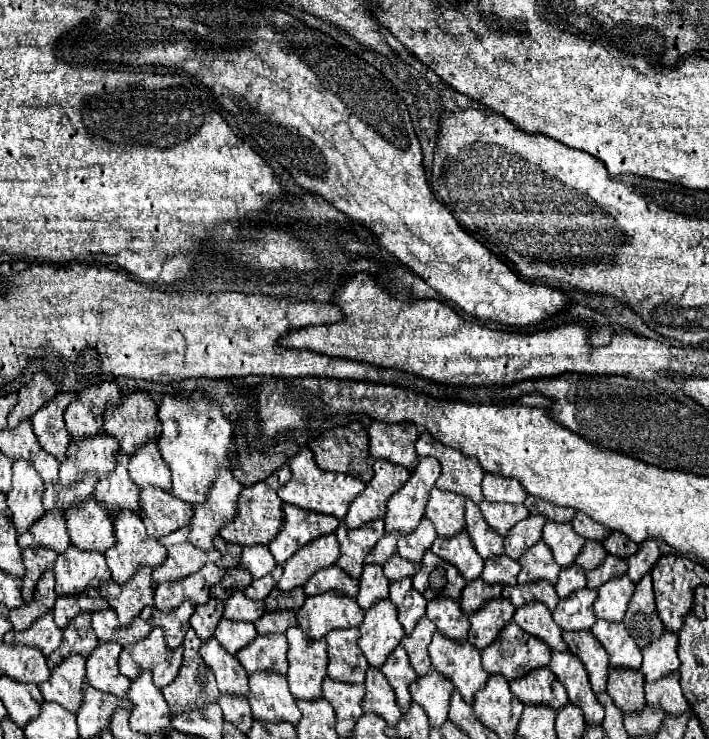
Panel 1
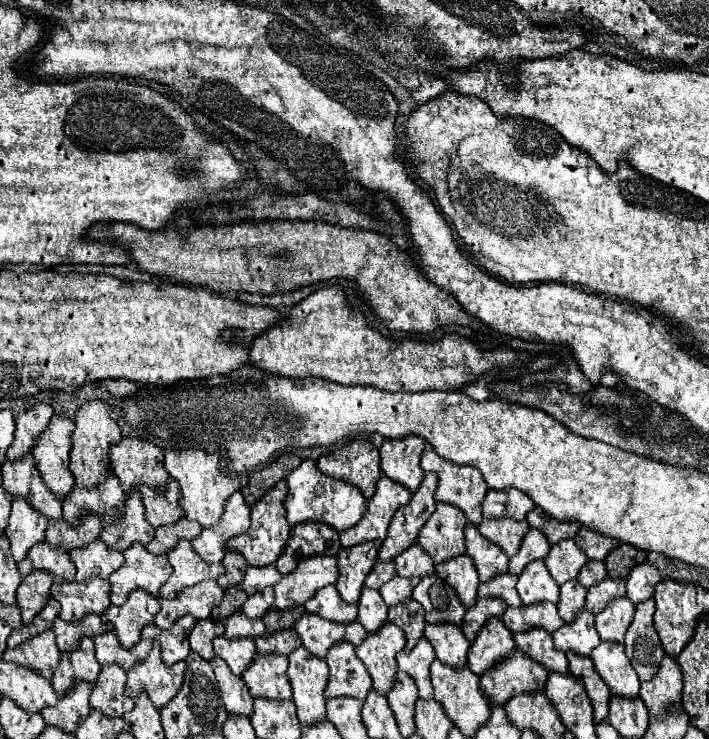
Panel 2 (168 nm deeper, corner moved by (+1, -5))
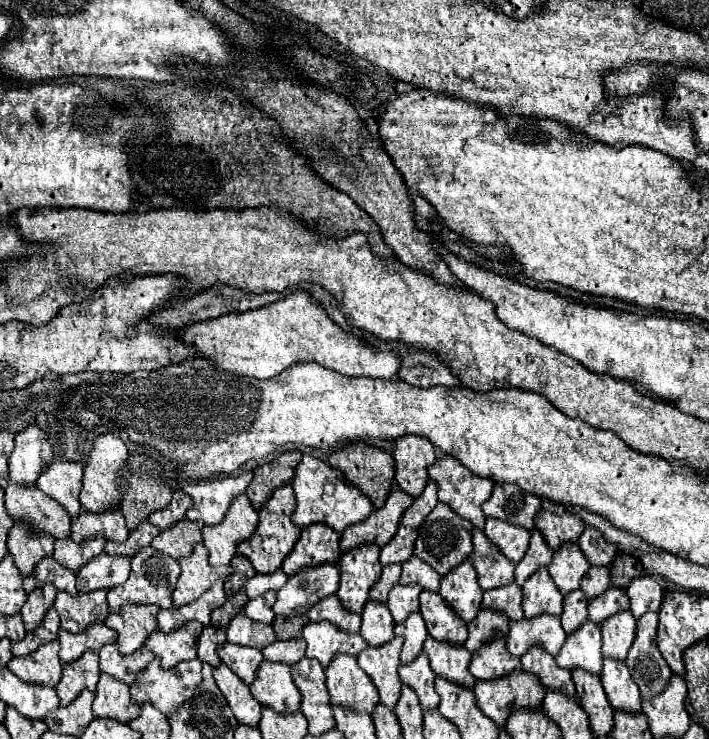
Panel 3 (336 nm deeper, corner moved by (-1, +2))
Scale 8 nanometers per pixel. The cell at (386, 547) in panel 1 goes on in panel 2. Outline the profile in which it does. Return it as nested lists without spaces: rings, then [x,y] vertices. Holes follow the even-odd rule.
[[[379,560],[373,566],[373,570],[367,574],[365,584],[373,586],[373,588],[379,588],[381,584],[385,584],[393,576],[395,576],[395,562],[393,560]]]

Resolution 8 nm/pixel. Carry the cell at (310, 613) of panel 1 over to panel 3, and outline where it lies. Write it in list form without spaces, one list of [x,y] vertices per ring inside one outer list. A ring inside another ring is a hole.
[[[309,623],[303,629],[303,639],[307,641],[307,657],[315,657],[323,669],[329,667],[335,655],[345,653],[357,657],[367,647],[361,635],[343,635],[331,623]]]

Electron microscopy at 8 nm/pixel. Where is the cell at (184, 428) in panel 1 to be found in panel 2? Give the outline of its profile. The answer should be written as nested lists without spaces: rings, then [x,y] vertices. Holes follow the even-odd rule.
[[[167,448],[165,450],[165,468],[169,476],[173,476],[179,482],[181,508],[185,510],[185,516],[189,520],[197,520],[201,526],[213,526],[223,514],[225,500],[241,488],[239,476],[231,478],[223,474],[221,460],[223,456],[219,452],[209,452],[201,448],[187,448],[187,450]]]

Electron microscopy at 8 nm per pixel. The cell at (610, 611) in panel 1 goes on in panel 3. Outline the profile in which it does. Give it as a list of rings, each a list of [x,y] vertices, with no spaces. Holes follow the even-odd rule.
[[[621,611],[619,615],[609,617],[601,625],[603,635],[603,657],[625,661],[627,651],[635,639],[635,617],[629,611]]]

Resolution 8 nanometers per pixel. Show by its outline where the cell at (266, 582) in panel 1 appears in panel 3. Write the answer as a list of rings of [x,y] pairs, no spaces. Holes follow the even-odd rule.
[[[269,591],[257,599],[251,599],[245,607],[245,615],[253,621],[261,621],[261,623],[271,625],[275,619],[275,613],[271,609],[273,603],[275,603],[275,591]]]

